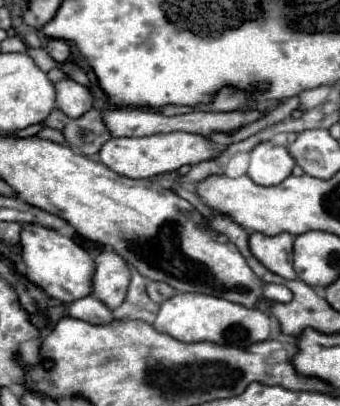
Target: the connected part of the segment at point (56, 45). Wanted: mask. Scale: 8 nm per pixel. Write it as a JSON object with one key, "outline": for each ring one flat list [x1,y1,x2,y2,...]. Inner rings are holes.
{"outline":[[51,38,49,42,47,42,47,48,45,48,47,52,49,52,49,56,53,58,53,60,57,60,57,62,65,62,65,54,71,54,69,52,69,44,65,42,65,40,55,40,55,38]]}

